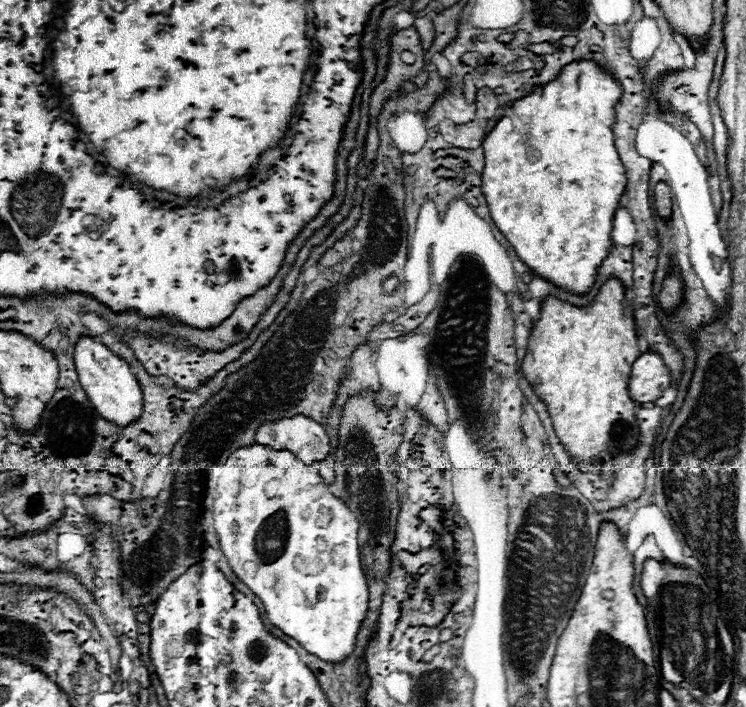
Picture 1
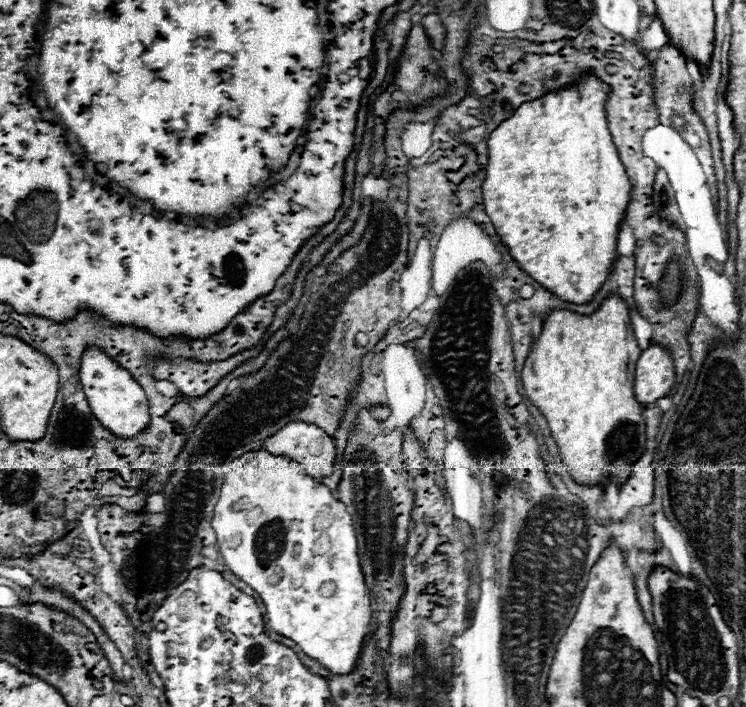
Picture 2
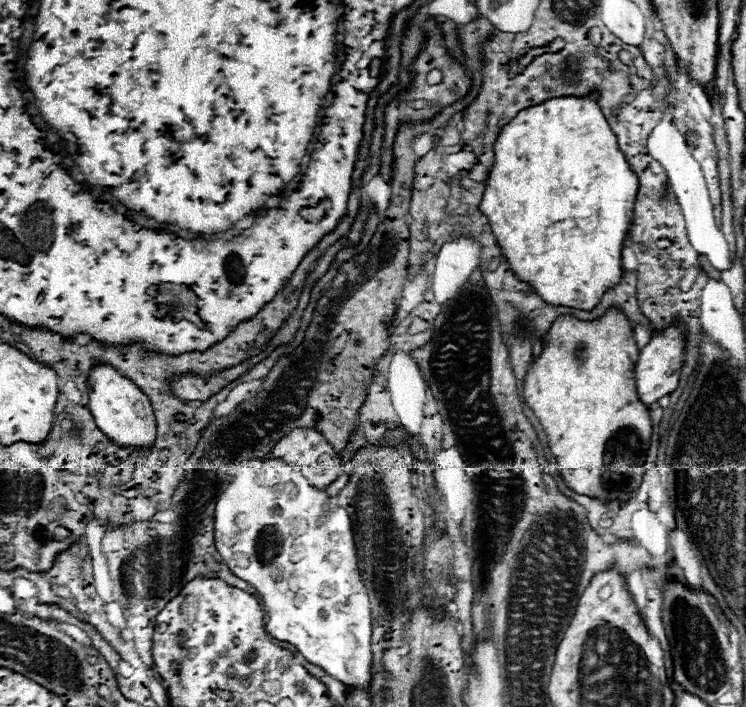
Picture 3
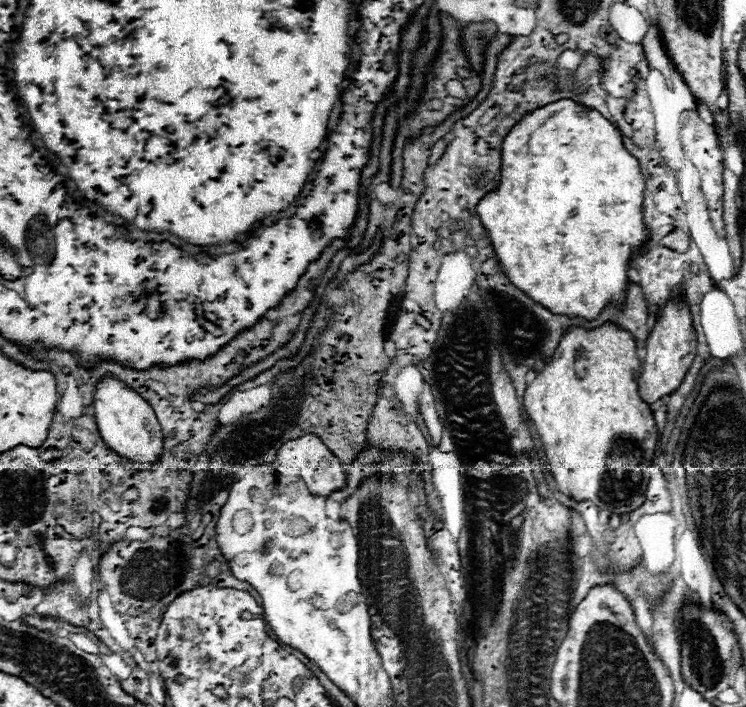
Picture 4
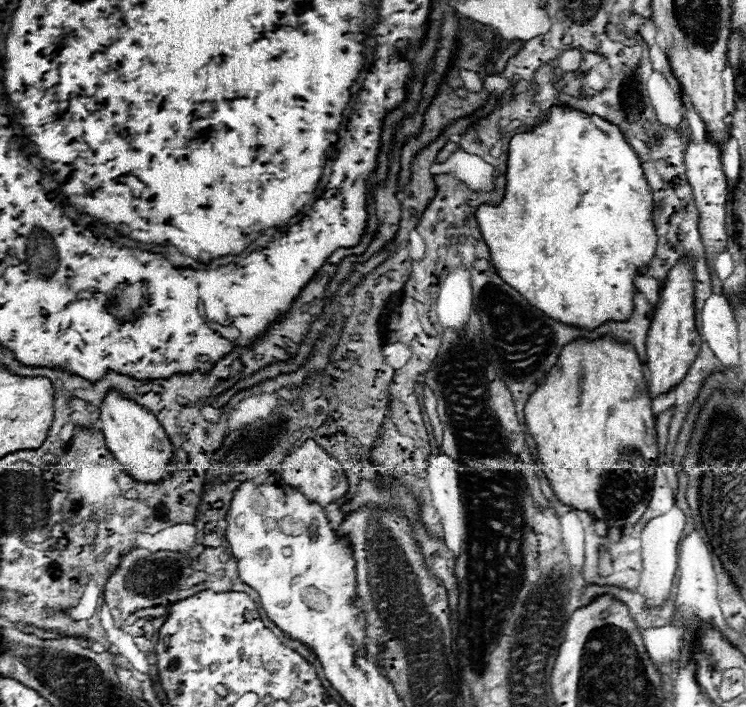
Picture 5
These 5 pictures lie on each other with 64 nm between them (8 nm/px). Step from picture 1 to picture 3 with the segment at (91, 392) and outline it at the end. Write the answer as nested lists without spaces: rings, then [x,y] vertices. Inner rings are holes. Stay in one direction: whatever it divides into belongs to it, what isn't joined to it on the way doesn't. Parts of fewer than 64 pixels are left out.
[[[96,364],[90,368],[88,380],[88,406],[98,428],[120,446],[150,446],[156,438],[156,420],[150,400],[144,392],[110,364]]]

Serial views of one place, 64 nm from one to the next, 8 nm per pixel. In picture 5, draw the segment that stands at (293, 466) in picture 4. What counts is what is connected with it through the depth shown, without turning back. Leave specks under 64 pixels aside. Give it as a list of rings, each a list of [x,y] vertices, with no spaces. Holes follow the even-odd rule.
[[[306,440],[300,448],[290,450],[280,468],[282,468],[280,476],[284,478],[284,482],[288,482],[290,486],[300,486],[306,498],[322,506],[340,500],[348,492],[348,480],[344,476],[344,468],[326,450],[322,450],[314,440]]]

